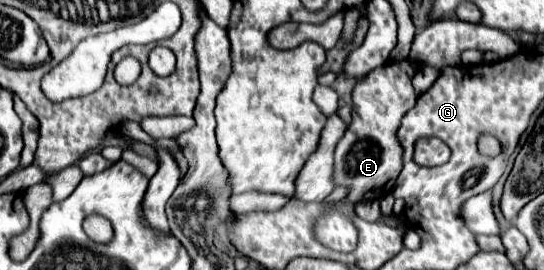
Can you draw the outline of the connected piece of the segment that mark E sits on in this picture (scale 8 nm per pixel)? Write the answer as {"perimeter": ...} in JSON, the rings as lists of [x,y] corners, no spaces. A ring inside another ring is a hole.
{"perimeter":[[[411,60],[383,64],[353,90],[353,120],[335,148],[335,186],[347,188],[345,202],[361,202],[367,198],[379,198],[381,192],[389,192],[401,172],[401,146],[397,142],[397,126],[407,110],[415,106],[415,90],[411,78],[415,64]]]}

